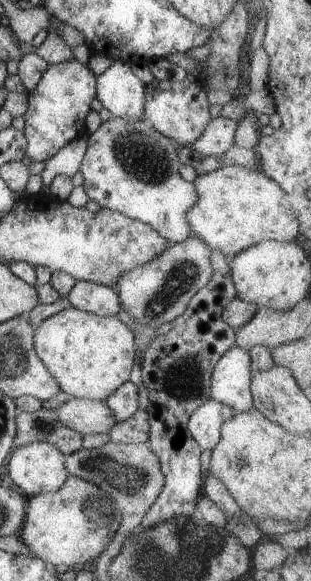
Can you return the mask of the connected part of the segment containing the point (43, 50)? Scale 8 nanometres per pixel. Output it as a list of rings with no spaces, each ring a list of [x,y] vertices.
[[[51,16],[47,37],[44,42],[38,47],[34,47],[30,42],[20,42],[22,52],[24,54],[36,53],[40,55],[47,62],[48,66],[74,59],[72,47],[59,33],[58,28],[62,25],[64,24],[62,24],[61,20]]]

